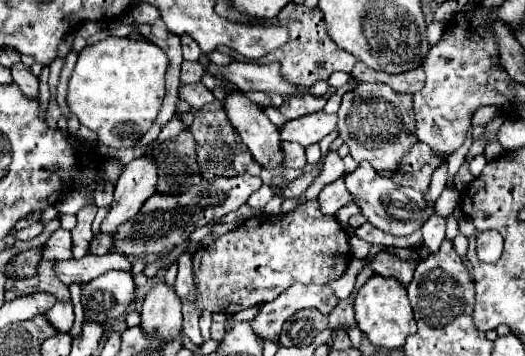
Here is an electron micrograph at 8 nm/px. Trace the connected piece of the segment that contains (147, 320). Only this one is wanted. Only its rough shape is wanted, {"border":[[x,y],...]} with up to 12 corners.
{"border":[[159,281],[145,297],[147,337],[173,339],[181,331],[181,299]]}

